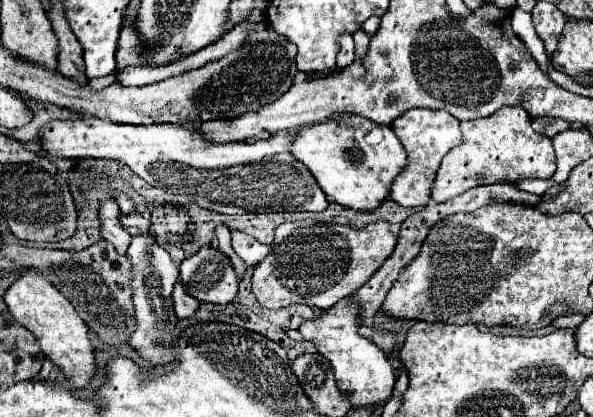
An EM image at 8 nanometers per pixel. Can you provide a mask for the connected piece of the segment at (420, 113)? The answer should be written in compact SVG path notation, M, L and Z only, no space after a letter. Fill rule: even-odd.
M415 108L395 118L391 128L407 152L407 166L395 176L395 182L391 184L391 190L389 190L389 198L401 206L423 206L429 202L429 188L433 184L441 158L453 146L463 142L463 136L459 132L459 120L447 112Z

